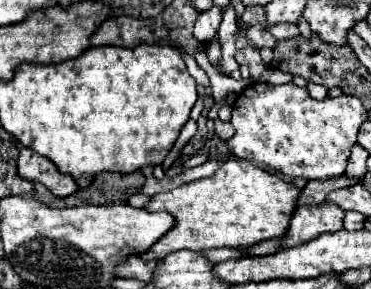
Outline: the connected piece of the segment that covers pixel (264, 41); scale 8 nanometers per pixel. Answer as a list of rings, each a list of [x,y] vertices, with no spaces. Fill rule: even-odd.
[[[261,24],[249,26],[249,28],[247,28],[247,38],[249,38],[257,48],[271,48],[271,50],[273,50],[275,44],[277,44],[277,38],[271,36],[269,32],[265,32]]]

